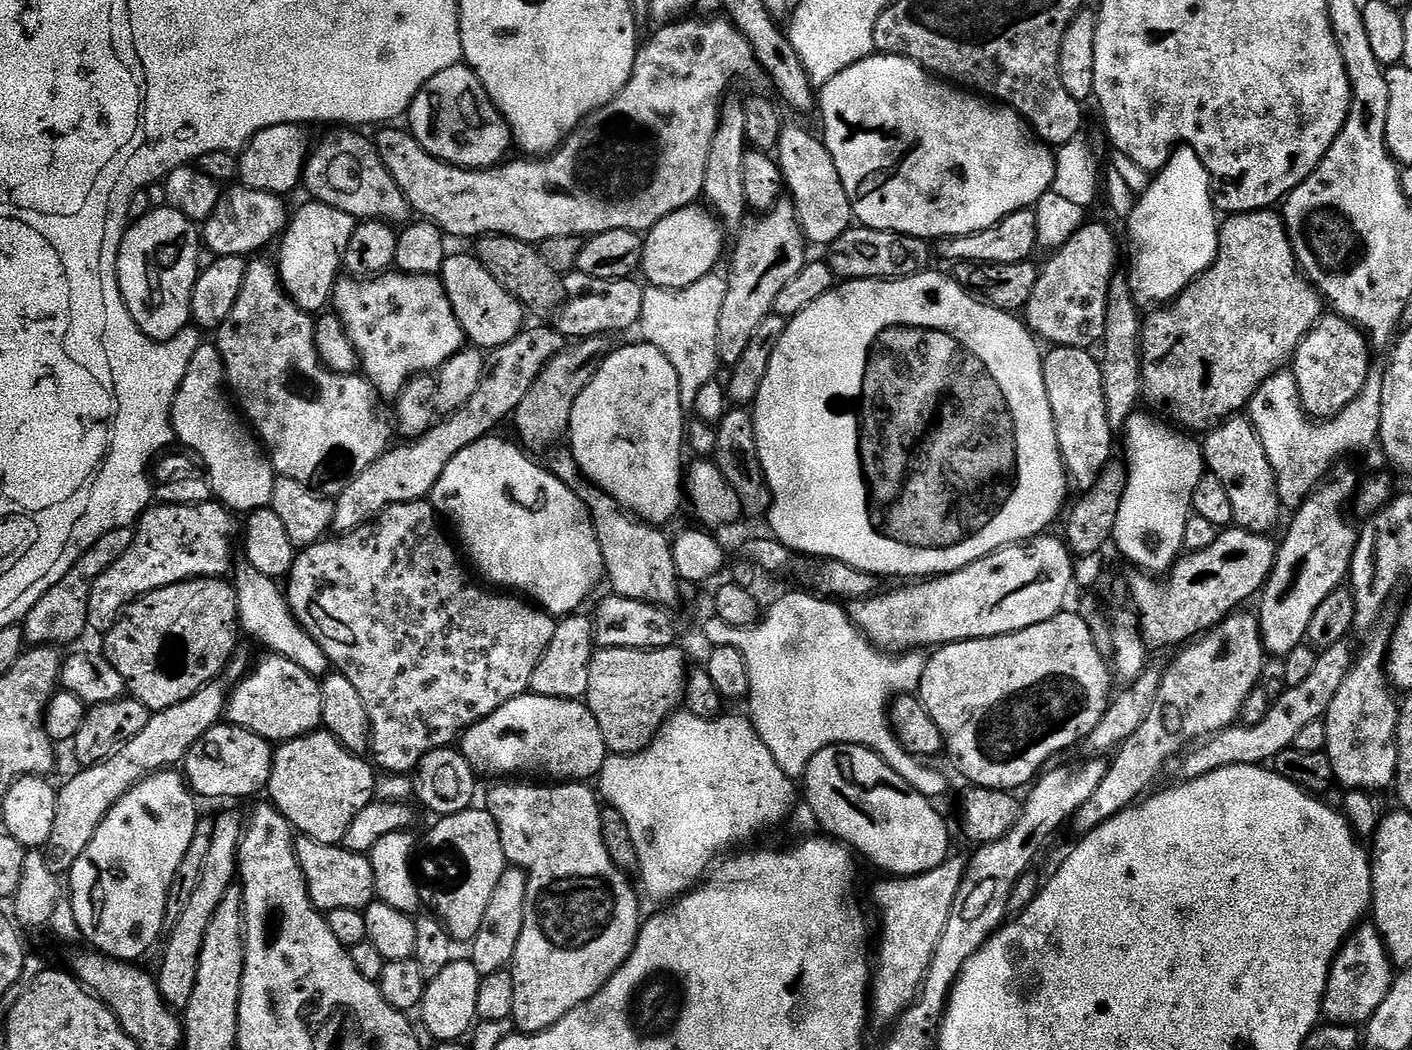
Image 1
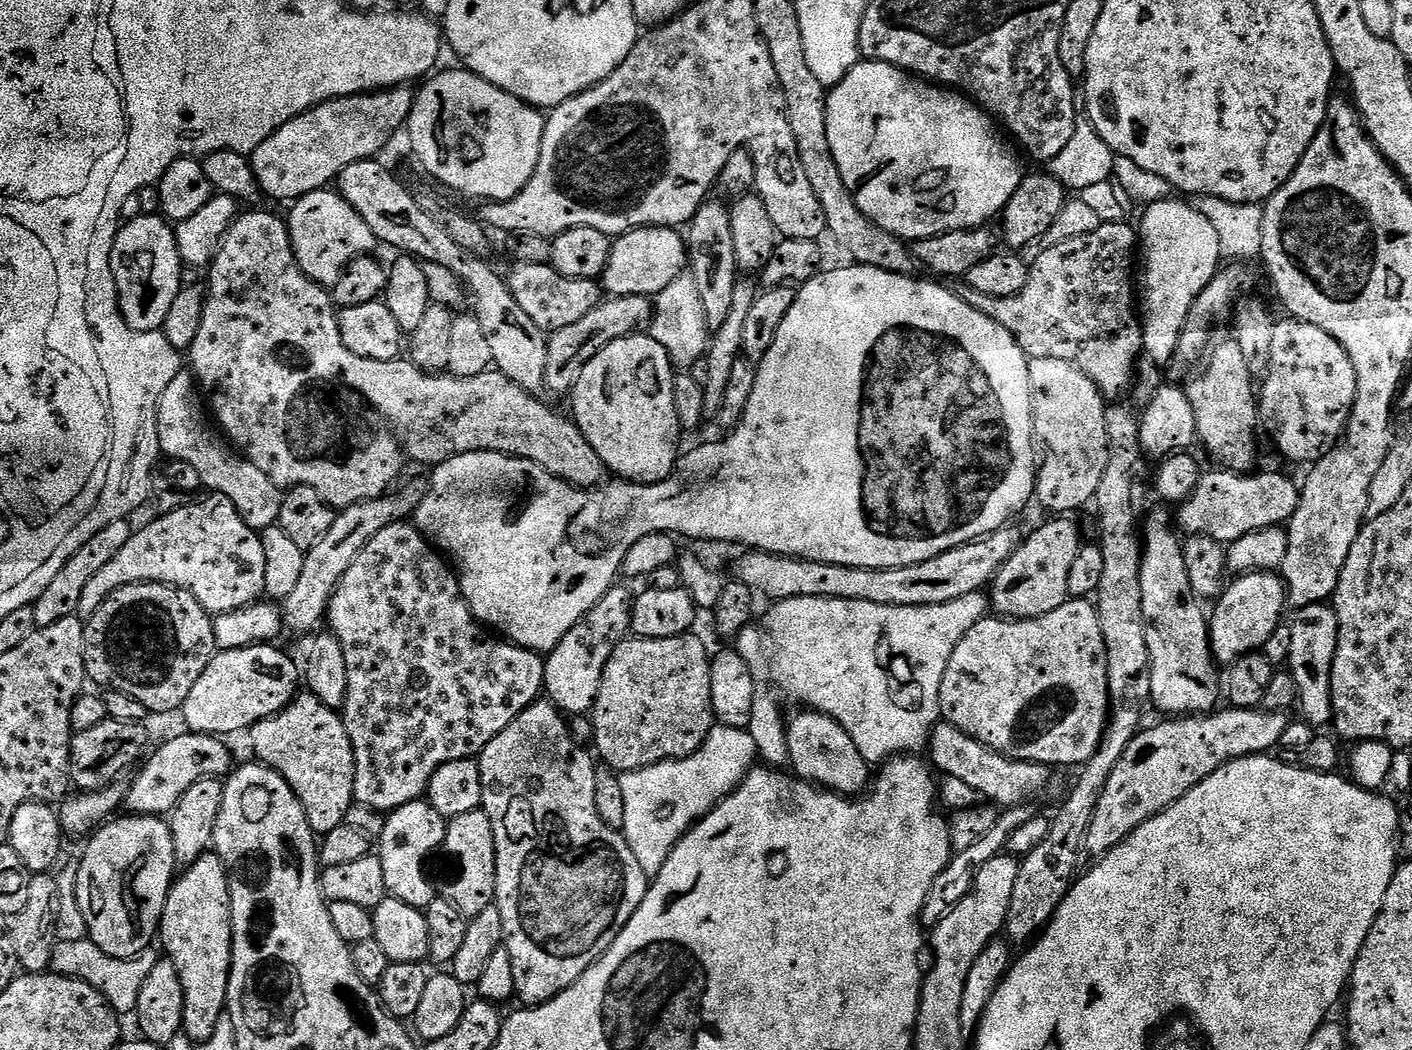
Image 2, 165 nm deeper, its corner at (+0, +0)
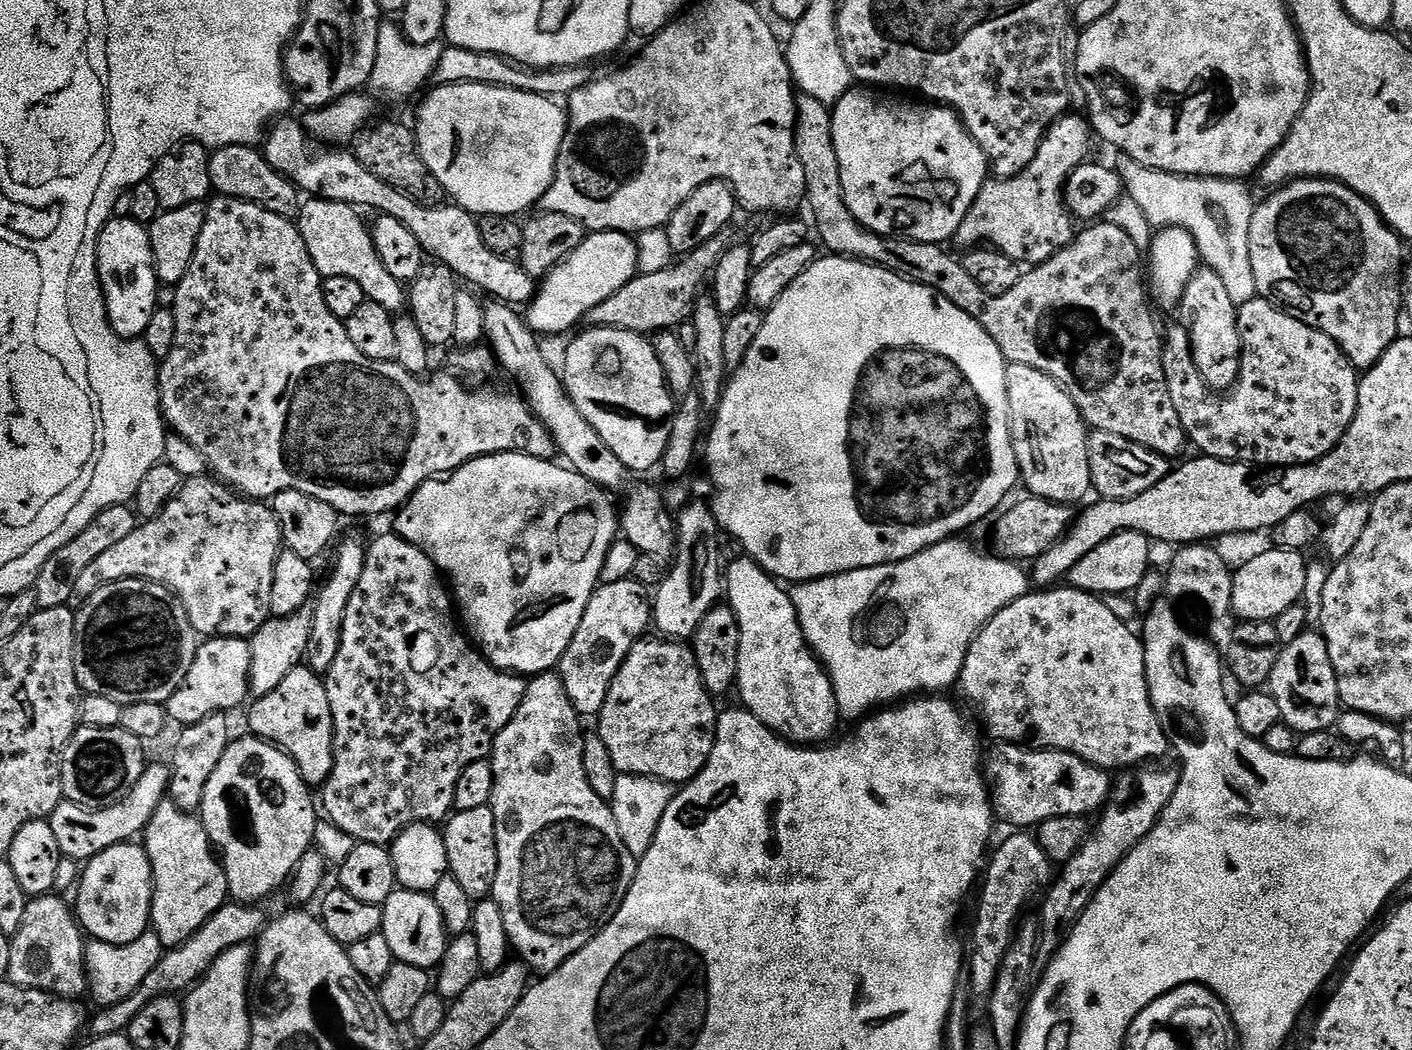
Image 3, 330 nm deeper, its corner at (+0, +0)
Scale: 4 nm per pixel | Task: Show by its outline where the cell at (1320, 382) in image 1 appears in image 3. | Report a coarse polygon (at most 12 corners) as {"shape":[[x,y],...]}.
{"shape":[[1257,298],[1230,394],[1187,327],[1162,370],[1203,455],[1283,470],[1341,444],[1360,376],[1322,330]]}

